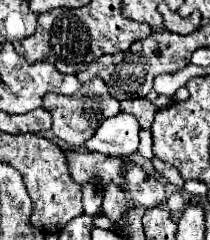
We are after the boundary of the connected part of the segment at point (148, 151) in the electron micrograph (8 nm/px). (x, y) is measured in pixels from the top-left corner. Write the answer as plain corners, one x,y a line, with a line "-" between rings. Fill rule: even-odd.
142,130
142,132
140,132
140,148
138,148
138,152
140,152
144,158
148,158
148,160
154,158
154,152
152,152
152,134
150,134
150,130

